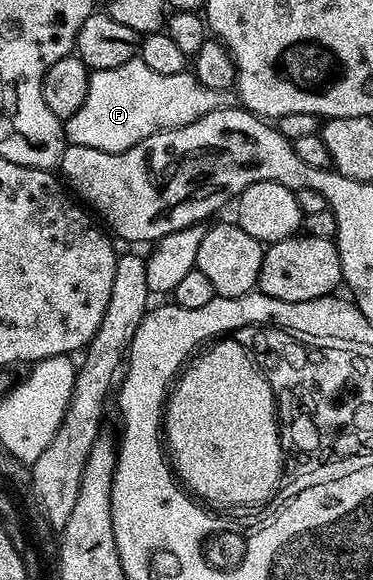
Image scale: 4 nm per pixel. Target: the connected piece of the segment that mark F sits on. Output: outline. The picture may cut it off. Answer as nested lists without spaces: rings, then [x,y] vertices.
[[[136,56],[129,59],[129,63],[121,63],[121,67],[96,69],[91,73],[85,103],[77,107],[73,116],[66,118],[65,137],[72,145],[93,147],[97,151],[110,153],[124,153],[129,147],[141,143],[141,139],[149,139],[149,135],[185,127],[185,123],[197,123],[201,115],[209,115],[209,111],[214,109],[234,106],[236,101],[234,92],[205,87],[205,83],[195,78],[194,72],[184,71],[177,75],[161,75],[158,71],[151,70],[139,56]]]

